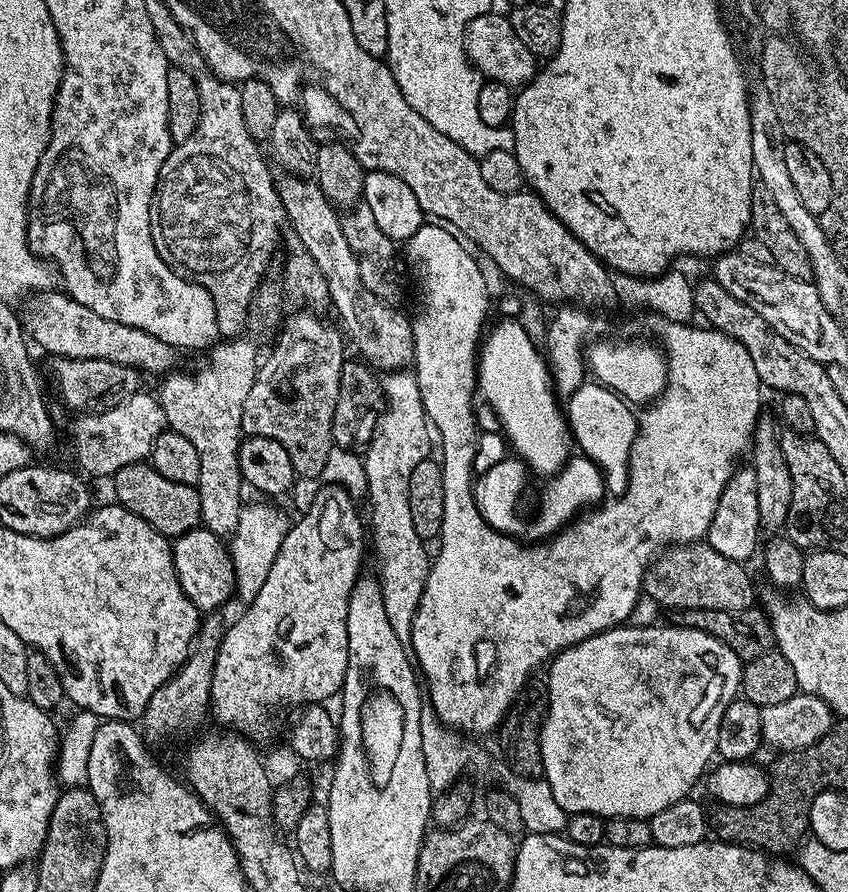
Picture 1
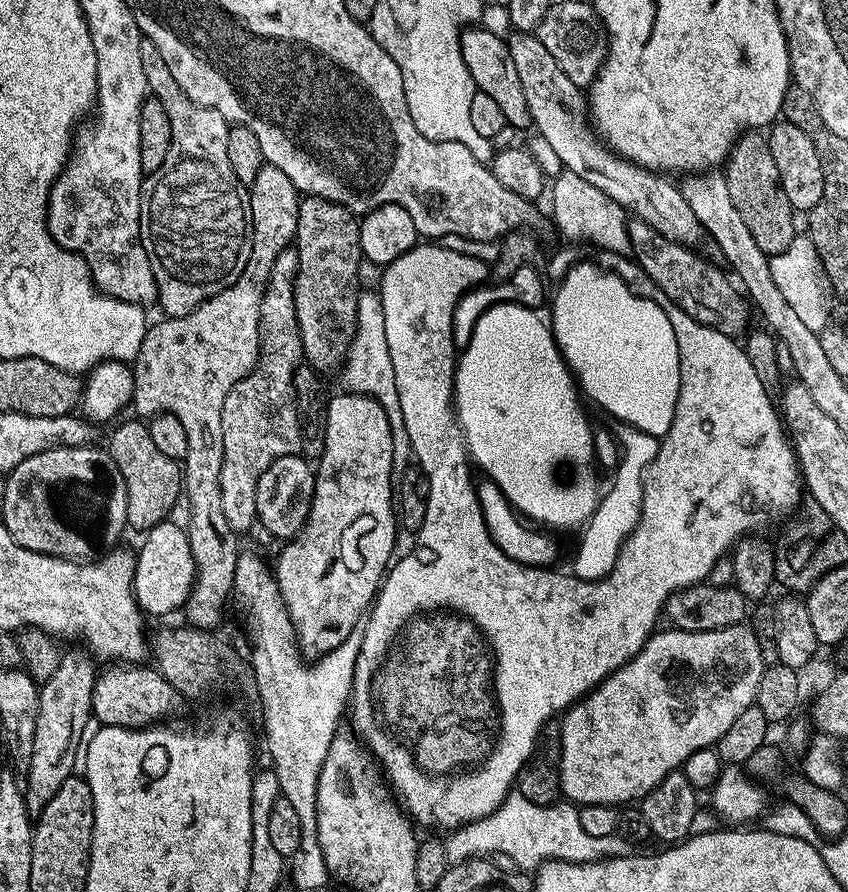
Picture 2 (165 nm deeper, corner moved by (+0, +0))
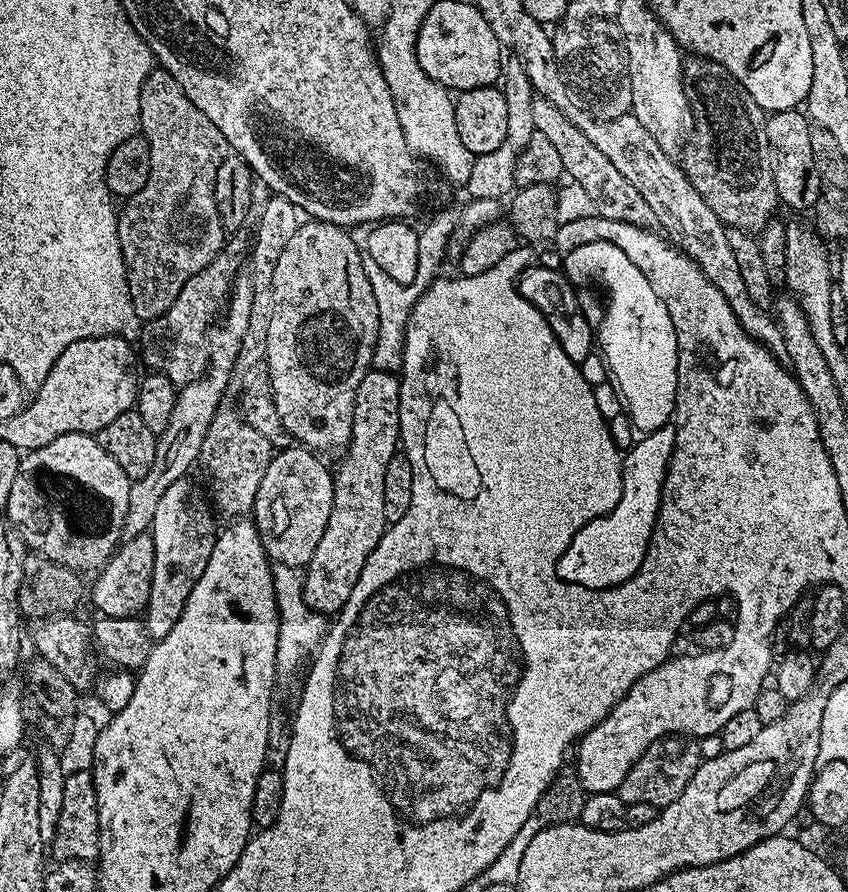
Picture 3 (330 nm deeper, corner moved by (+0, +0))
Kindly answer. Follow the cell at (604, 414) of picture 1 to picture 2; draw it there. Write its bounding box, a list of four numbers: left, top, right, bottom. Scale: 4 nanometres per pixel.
[571,423,660,580]

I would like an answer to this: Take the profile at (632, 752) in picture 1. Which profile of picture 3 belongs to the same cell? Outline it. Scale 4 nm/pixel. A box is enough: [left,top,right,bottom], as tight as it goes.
[574,621,774,793]

